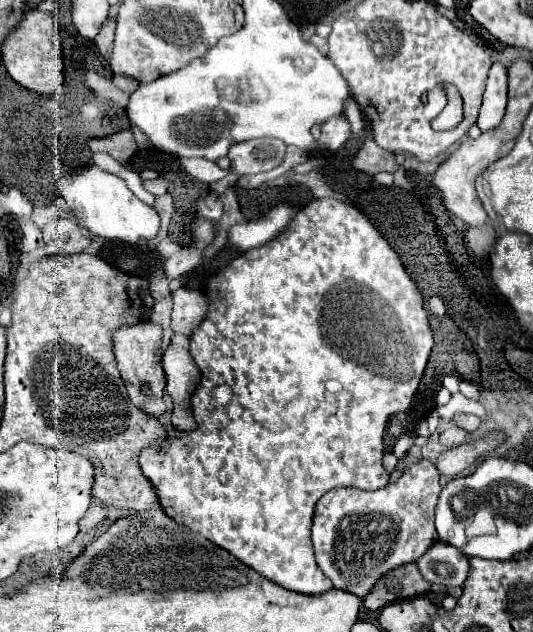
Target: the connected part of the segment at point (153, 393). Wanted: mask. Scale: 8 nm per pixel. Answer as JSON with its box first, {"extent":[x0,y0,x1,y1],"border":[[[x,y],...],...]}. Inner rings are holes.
{"extent":[112,321,166,417],"border":[[[142,321],[138,325],[124,325],[112,335],[114,341],[114,355],[118,361],[118,371],[122,373],[122,379],[126,383],[128,395],[132,403],[142,409],[150,417],[160,417],[166,413],[164,403],[164,387],[166,377],[162,369],[162,327],[150,321]]]}

